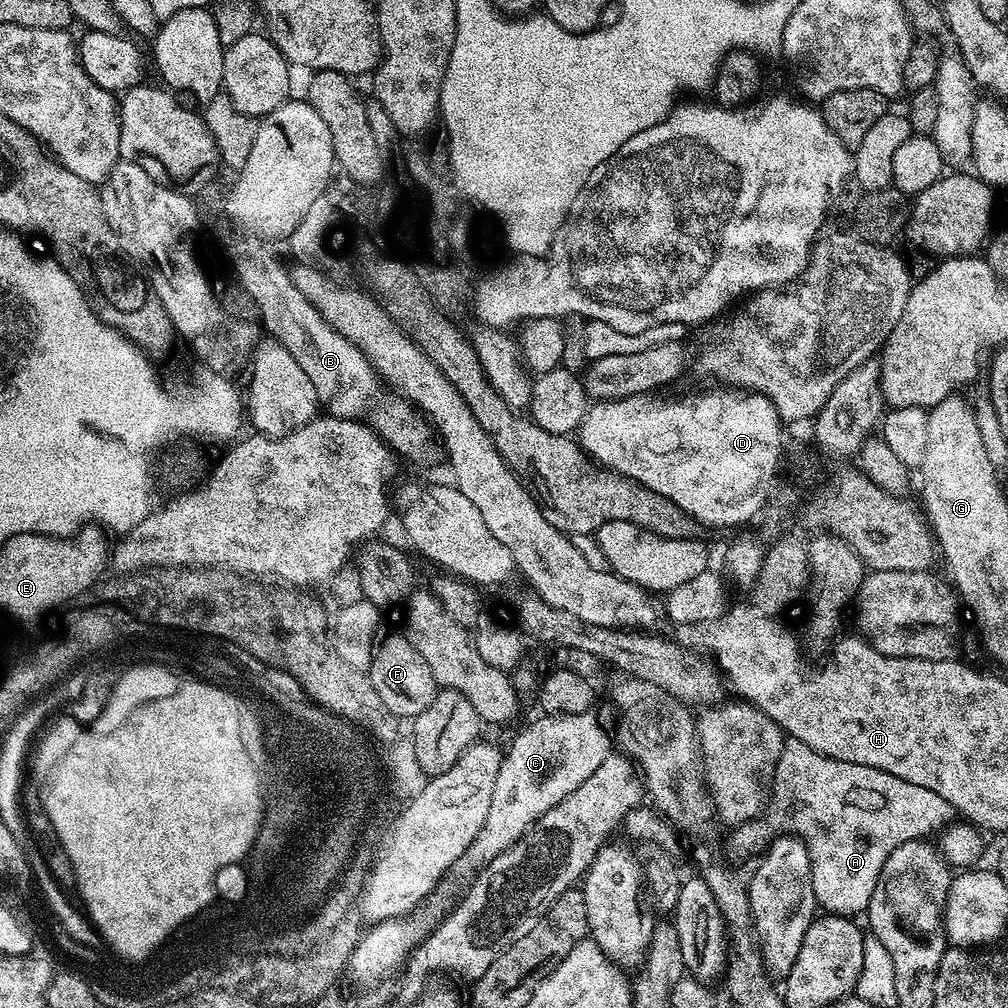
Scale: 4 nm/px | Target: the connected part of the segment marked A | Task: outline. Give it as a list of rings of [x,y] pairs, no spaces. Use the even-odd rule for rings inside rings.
[[[788,736],[782,746],[782,754],[778,758],[778,766],[772,779],[772,795],[766,809],[766,821],[768,820],[769,826],[773,828],[773,833],[791,834],[800,837],[804,841],[814,869],[817,905],[825,913],[849,918],[855,917],[857,915],[855,912],[863,913],[867,909],[874,892],[874,886],[878,882],[878,874],[882,870],[886,858],[890,858],[890,854],[894,854],[894,850],[898,846],[902,846],[911,840],[923,840],[932,838],[932,835],[935,837],[937,834],[943,833],[953,823],[951,820],[957,819],[957,816],[956,808],[950,806],[950,802],[946,802],[946,798],[941,798],[940,795],[934,794],[934,790],[930,790],[926,786],[914,786],[914,782],[906,782],[902,778],[898,778],[894,774],[886,774],[882,770],[874,770],[874,766],[858,766],[858,762],[842,762],[838,758],[823,756],[814,750],[810,750],[810,746],[806,746],[806,742],[798,742],[798,738],[793,736]]]

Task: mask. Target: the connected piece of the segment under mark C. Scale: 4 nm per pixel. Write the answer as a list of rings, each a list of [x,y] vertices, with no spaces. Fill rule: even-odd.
[[[591,711],[568,715],[540,714],[533,724],[526,725],[513,738],[512,745],[509,746],[508,752],[506,748],[500,761],[498,779],[494,782],[494,795],[490,798],[490,814],[486,814],[482,830],[478,830],[474,842],[466,853],[466,860],[473,864],[473,869],[483,868],[498,854],[505,852],[515,840],[524,835],[524,831],[538,817],[546,814],[546,810],[558,806],[558,802],[562,802],[566,794],[574,794],[574,790],[578,790],[578,786],[582,786],[582,782],[586,782],[586,778],[590,778],[590,774],[594,774],[594,770],[598,770],[598,766],[602,766],[602,762],[609,759],[610,752],[607,750],[608,740],[610,744],[609,733],[608,736],[604,733],[592,715]]]

